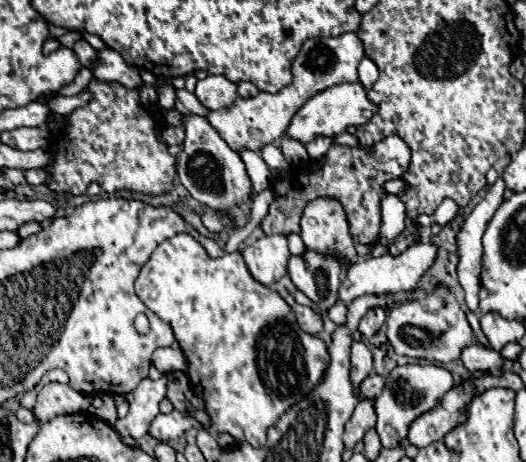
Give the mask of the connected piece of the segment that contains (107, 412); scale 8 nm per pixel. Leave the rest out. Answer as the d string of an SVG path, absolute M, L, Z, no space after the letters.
M102 395L102 399L104 399L104 405L100 407L100 409L94 409L94 407L90 407L88 411L90 413L94 413L98 419L102 419L102 421L106 421L106 423L110 423L110 425L114 425L117 420L117 408L114 405L114 399L110 397L110 395Z

